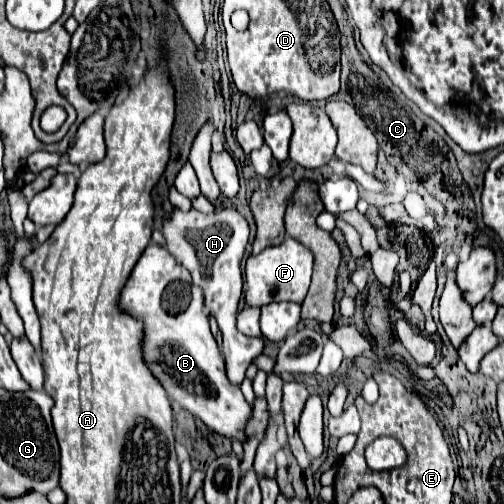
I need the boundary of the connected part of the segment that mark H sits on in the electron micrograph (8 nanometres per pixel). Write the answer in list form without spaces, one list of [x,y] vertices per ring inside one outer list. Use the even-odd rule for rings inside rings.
[[[173,208],[171,214],[163,216],[163,236],[167,240],[167,250],[171,256],[191,272],[193,282],[203,290],[205,296],[205,308],[209,316],[213,316],[219,324],[219,330],[223,334],[223,358],[227,368],[227,378],[231,384],[241,384],[245,378],[245,370],[249,368],[251,360],[263,352],[263,340],[261,338],[249,338],[239,334],[236,328],[238,304],[243,291],[243,272],[241,270],[241,258],[247,248],[249,240],[249,224],[247,220],[235,210],[235,208],[215,208],[211,214],[197,212],[191,208],[189,212],[183,212],[179,208]]]

